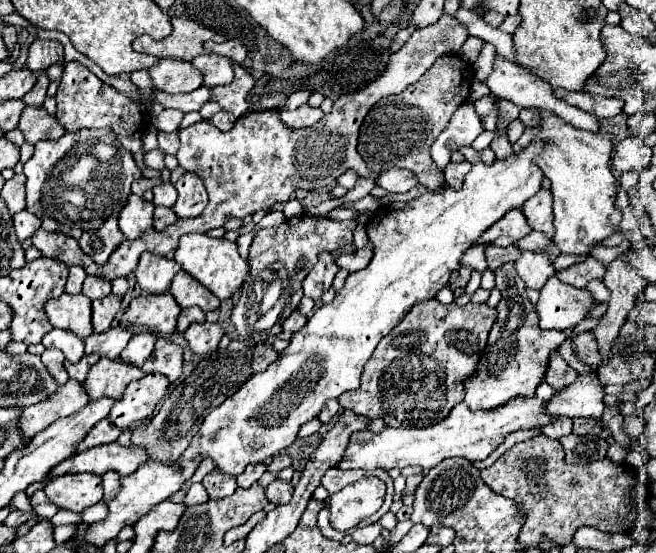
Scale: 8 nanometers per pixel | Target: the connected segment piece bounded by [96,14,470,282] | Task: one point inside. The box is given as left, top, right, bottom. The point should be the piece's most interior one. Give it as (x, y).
(261, 162)

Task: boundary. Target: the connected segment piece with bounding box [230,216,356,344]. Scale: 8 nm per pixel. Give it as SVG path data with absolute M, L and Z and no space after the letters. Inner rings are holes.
M296 216L296 218L288 218L278 228L258 230L248 252L250 274L248 274L248 280L244 280L244 288L240 290L238 302L234 304L232 316L230 316L232 324L236 326L238 338L248 340L250 344L264 344L270 336L280 334L282 322L298 308L304 296L302 282L312 270L312 266L316 264L318 254L324 250L342 250L350 246L354 228L356 228L354 220L334 222L318 216ZM274 304L282 306L282 314L272 328L262 330L258 326L258 320L268 310L272 310Z

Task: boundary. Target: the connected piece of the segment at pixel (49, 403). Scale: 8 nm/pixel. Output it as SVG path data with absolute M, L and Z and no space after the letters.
M70 378L52 396L48 396L48 400L42 400L40 404L34 404L34 406L28 406L22 410L22 416L18 418L20 432L24 434L24 438L32 438L38 432L42 432L44 428L48 428L48 424L52 424L52 420L70 416L72 412L86 406L88 400L90 398L88 398L84 386Z

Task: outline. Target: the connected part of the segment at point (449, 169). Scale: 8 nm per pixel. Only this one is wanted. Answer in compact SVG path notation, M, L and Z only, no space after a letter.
M448 164L444 168L444 178L448 186L462 186L464 184L464 174L470 170L470 164Z

